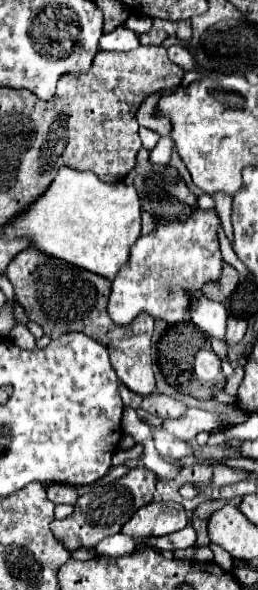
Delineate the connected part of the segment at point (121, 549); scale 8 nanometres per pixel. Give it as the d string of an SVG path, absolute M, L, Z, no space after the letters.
M117 533L117 535L97 543L95 553L97 555L107 555L107 557L123 557L123 555L129 555L131 551L135 551L135 547L137 547L137 543L135 543L133 537Z

